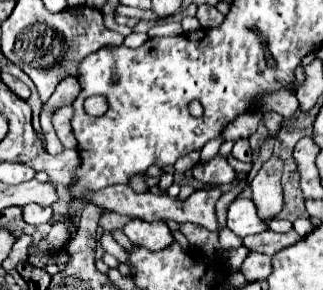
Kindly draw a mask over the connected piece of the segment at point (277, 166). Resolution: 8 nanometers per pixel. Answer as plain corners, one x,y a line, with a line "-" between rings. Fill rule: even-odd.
272,156
262,164
256,178
252,180
252,200
258,208
258,216
264,224
268,224
272,218
276,218
282,210
282,160
278,156

